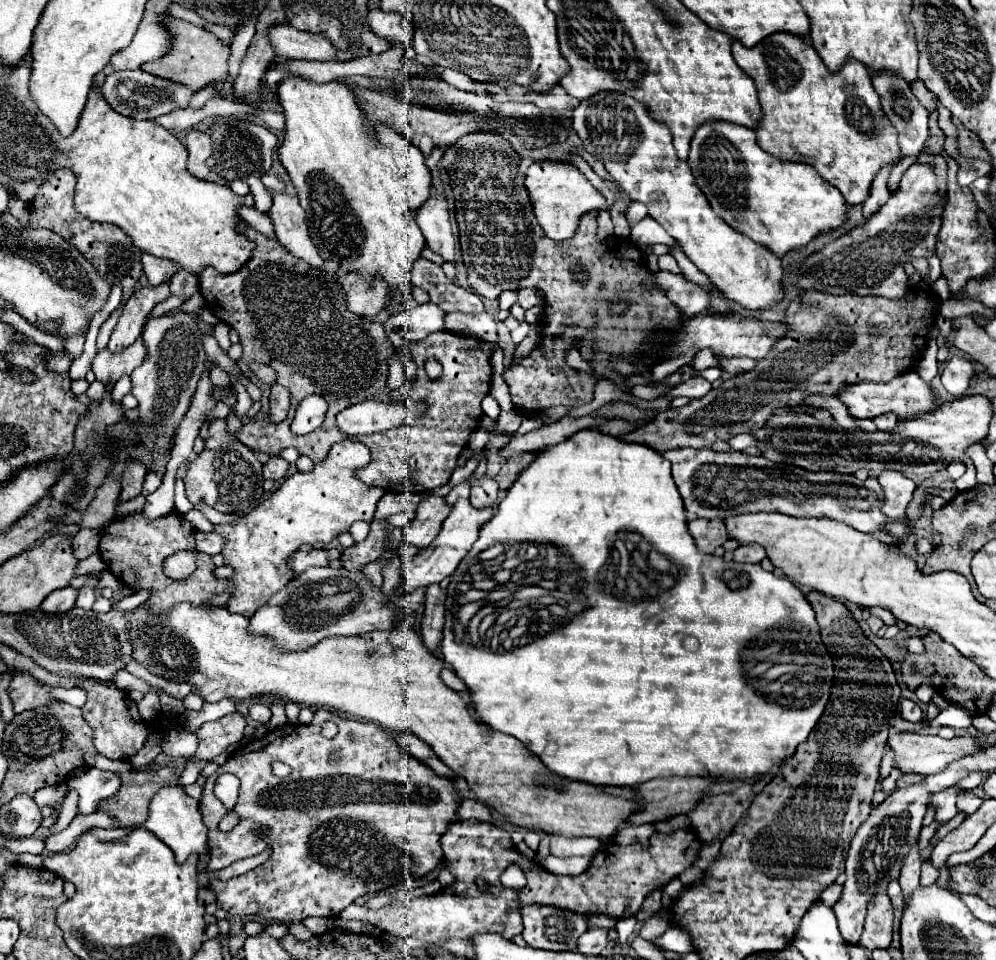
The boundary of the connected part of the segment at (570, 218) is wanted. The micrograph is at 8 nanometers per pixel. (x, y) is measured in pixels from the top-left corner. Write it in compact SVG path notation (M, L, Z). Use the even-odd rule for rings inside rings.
M568 160L534 162L526 172L526 188L534 214L552 240L566 240L576 232L578 218L592 210L606 210L606 198L590 184L590 180Z

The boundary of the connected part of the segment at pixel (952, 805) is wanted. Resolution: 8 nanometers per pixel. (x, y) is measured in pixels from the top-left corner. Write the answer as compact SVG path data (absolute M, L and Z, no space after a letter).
M958 788L952 790L952 792L930 794L930 804L928 806L934 806L934 822L936 824L956 816L956 794L958 794Z

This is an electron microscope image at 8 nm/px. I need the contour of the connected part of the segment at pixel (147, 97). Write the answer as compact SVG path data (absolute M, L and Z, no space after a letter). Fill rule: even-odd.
M116 70L106 78L102 86L102 96L114 106L114 110L118 110L124 116L140 118L140 120L156 120L158 116L168 114L176 108L186 108L192 100L192 94L194 90L186 84L158 78L142 70Z

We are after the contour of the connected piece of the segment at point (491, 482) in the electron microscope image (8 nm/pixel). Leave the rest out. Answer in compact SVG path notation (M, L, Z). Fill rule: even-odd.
M472 478L472 494L470 494L470 504L478 510L482 508L494 508L498 504L498 490L499 485L496 480L492 478Z

